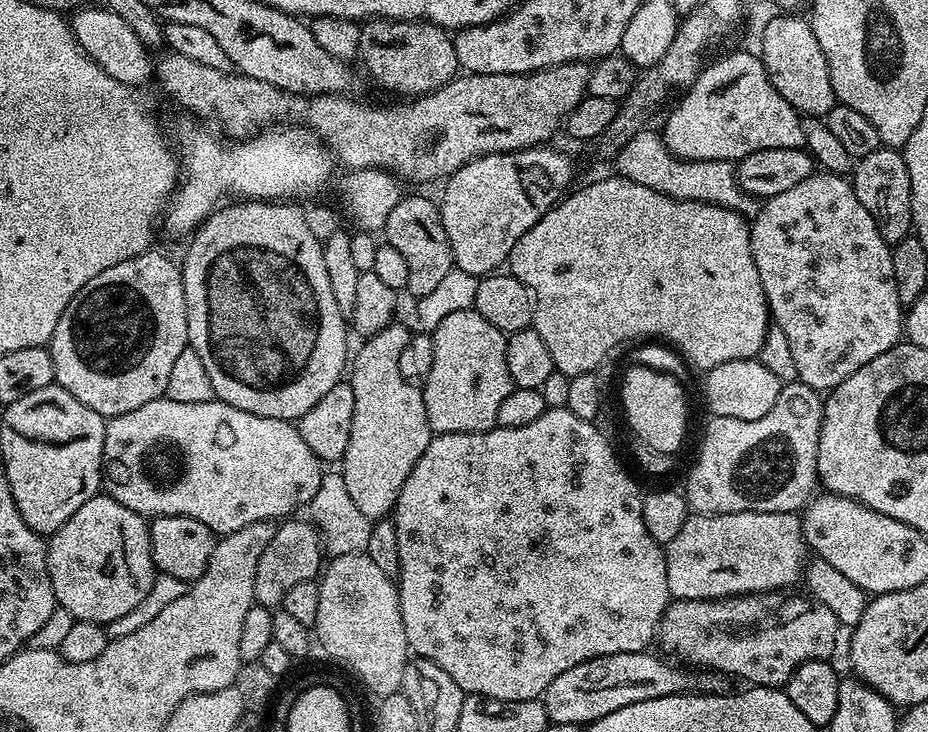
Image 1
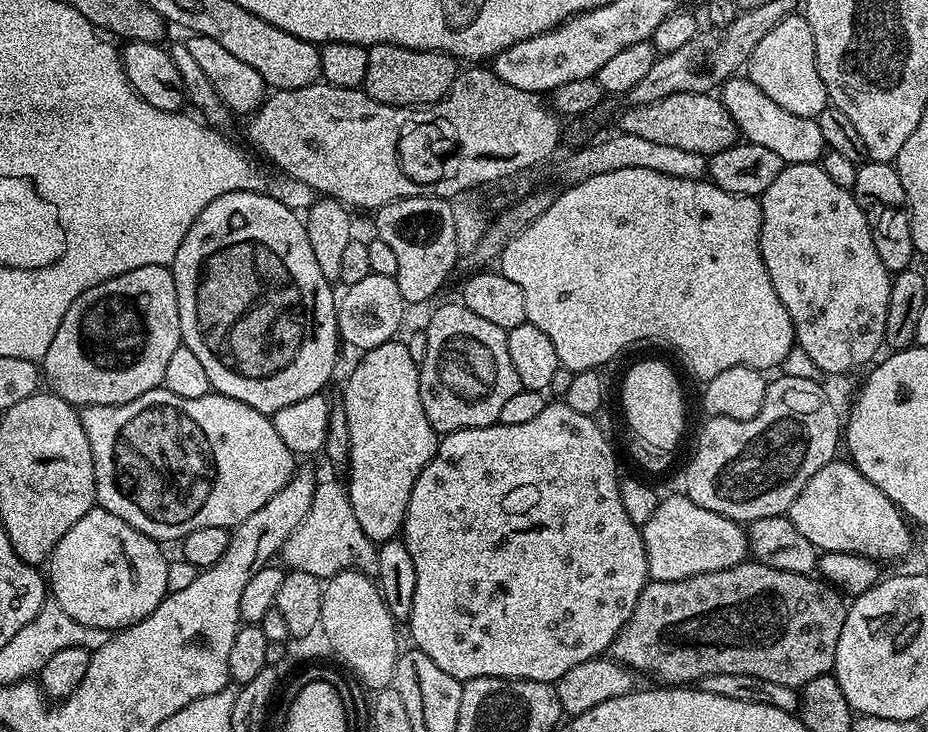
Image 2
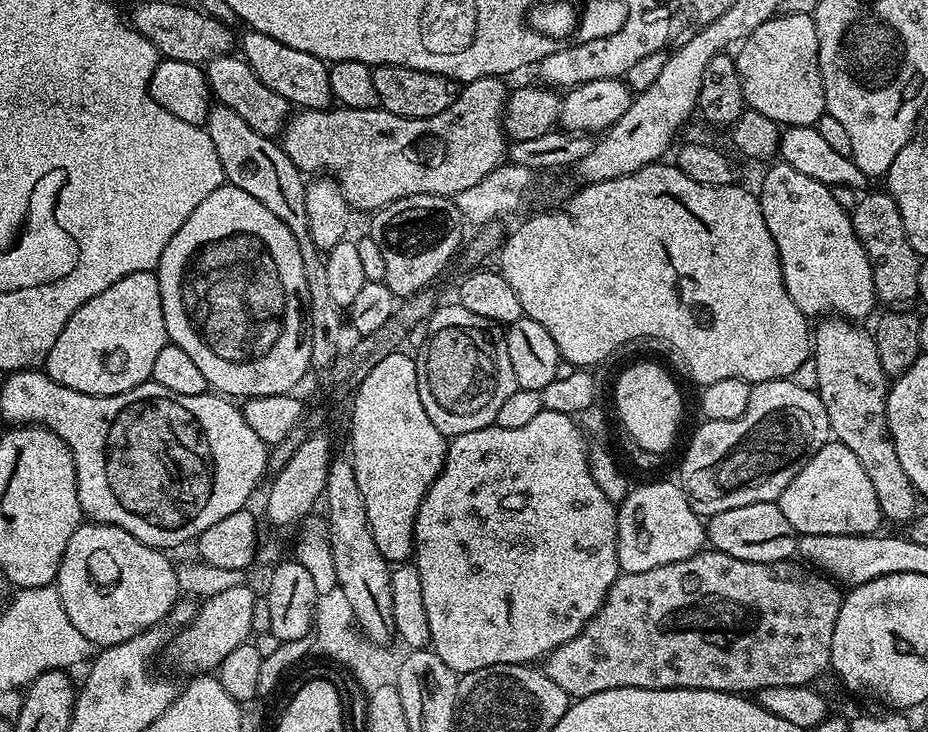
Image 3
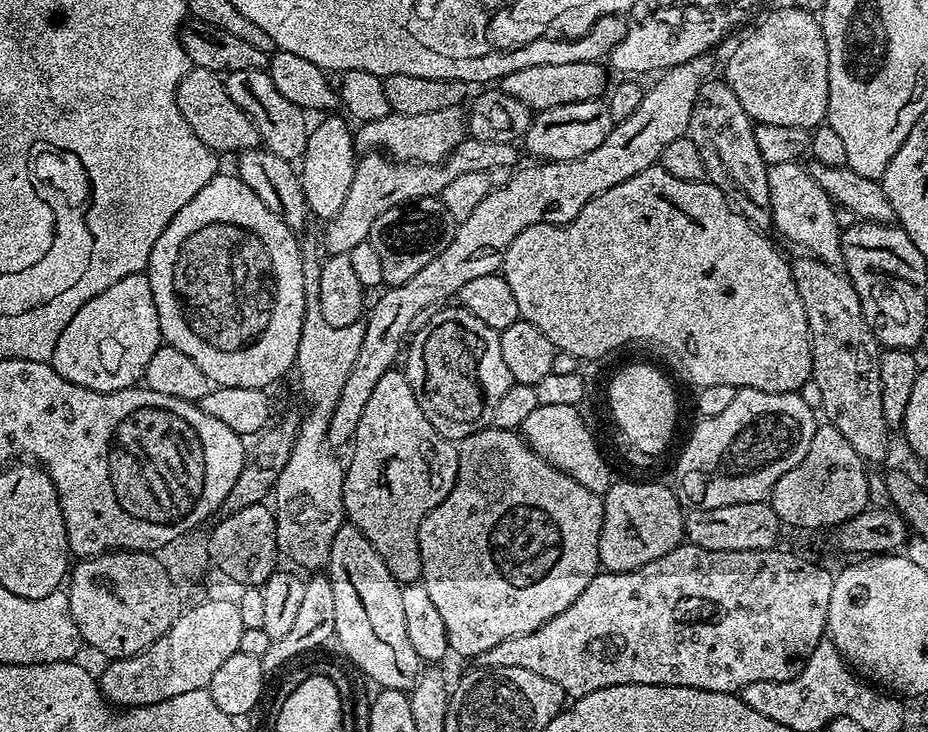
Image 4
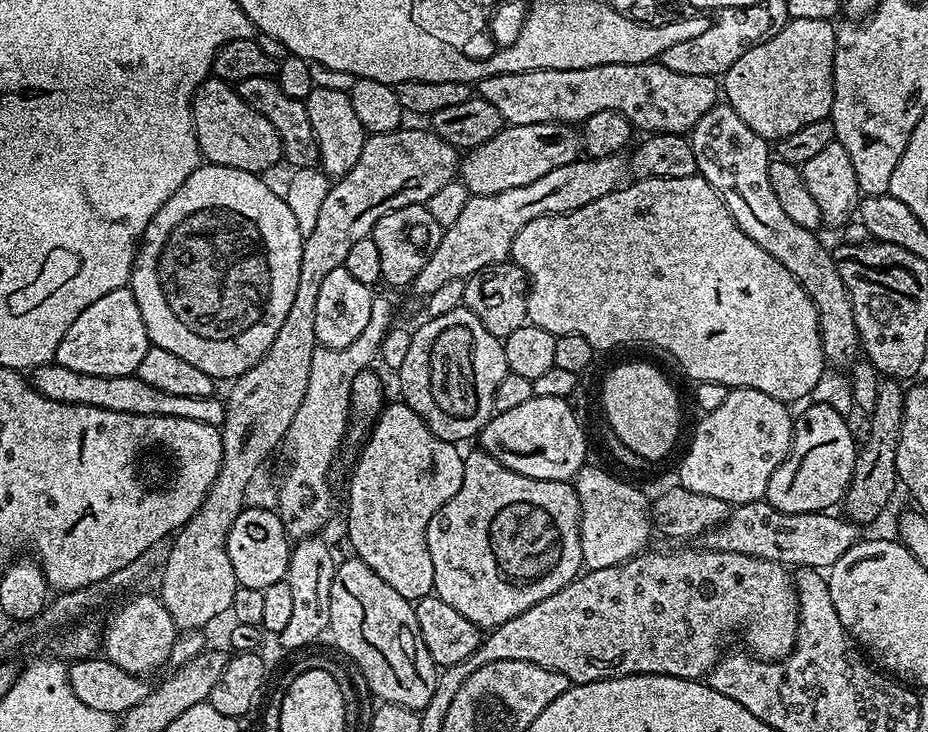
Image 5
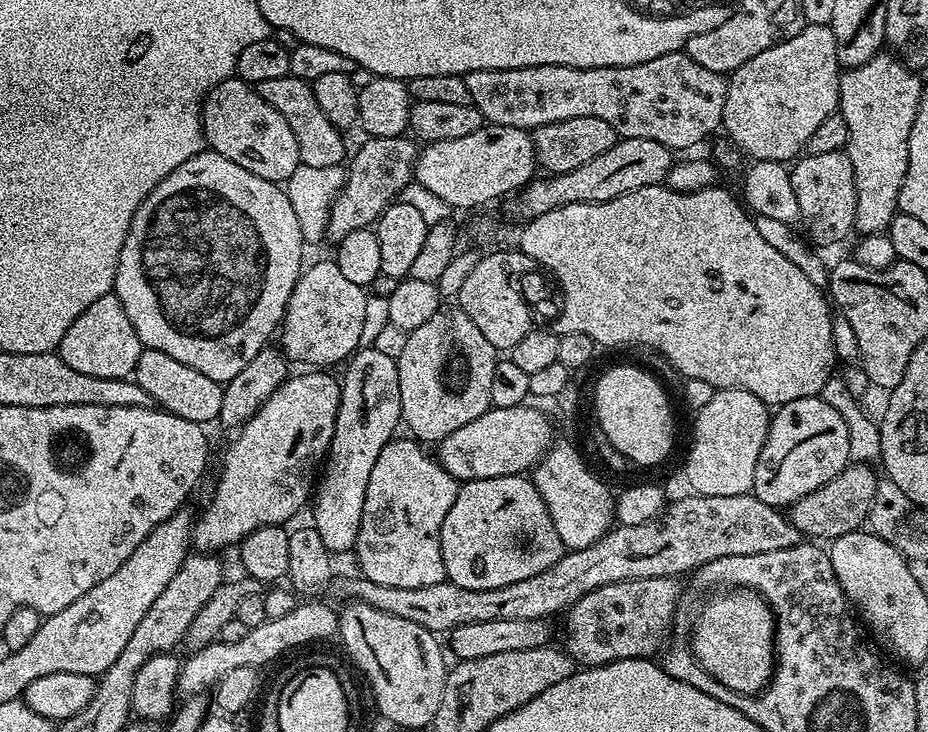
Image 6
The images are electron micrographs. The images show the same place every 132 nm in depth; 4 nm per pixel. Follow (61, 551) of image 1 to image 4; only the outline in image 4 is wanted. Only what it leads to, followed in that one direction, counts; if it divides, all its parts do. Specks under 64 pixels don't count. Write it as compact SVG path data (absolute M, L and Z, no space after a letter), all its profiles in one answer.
M105 552L103 556L90 556L79 561L80 564L71 569L70 579L66 584L70 614L74 614L74 622L80 631L80 639L96 652L101 652L108 660L121 660L127 656L146 650L162 634L174 626L182 611L180 592L177 581L166 574L162 562L151 552Z

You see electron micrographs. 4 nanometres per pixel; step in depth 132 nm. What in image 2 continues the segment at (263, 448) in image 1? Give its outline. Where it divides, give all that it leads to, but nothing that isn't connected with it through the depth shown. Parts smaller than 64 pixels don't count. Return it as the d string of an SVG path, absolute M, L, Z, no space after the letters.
M166 387L155 388L142 398L134 398L134 402L122 402L118 406L90 406L80 408L80 421L82 430L86 430L86 438L90 438L90 454L94 454L94 482L96 483L96 504L110 510L110 514L118 514L134 530L146 534L151 540L165 542L164 540L183 541L194 530L202 530L206 526L218 526L229 530L237 524L246 522L254 510L262 510L278 490L291 482L297 471L297 457L288 449L286 442L278 438L278 430L274 430L271 419L265 413L246 406L246 402L238 402L229 396L209 394L202 398L178 398Z

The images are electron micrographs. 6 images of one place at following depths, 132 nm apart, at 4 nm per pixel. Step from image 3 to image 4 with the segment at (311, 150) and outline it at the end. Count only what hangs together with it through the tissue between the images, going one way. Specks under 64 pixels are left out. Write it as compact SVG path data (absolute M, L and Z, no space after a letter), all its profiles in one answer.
M463 107L451 108L450 110L438 110L434 114L398 114L397 112L389 111L388 116L386 118L378 118L378 122L360 124L359 127L355 129L354 139L361 149L375 150L394 160L411 162L413 164L438 164L440 161L445 160L445 158L466 139L466 112Z

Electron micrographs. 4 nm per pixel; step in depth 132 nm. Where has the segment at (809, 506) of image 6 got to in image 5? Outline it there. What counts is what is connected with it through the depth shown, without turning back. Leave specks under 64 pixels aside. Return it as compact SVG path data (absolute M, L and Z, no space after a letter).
M884 378L879 382L880 389L877 390L876 401L872 404L872 421L868 424L868 441L865 444L863 441L859 445L852 477L848 483L848 492L842 501L843 515L861 526L874 523L887 510L896 488L898 492L896 451L902 426L906 388L901 381L891 378Z

